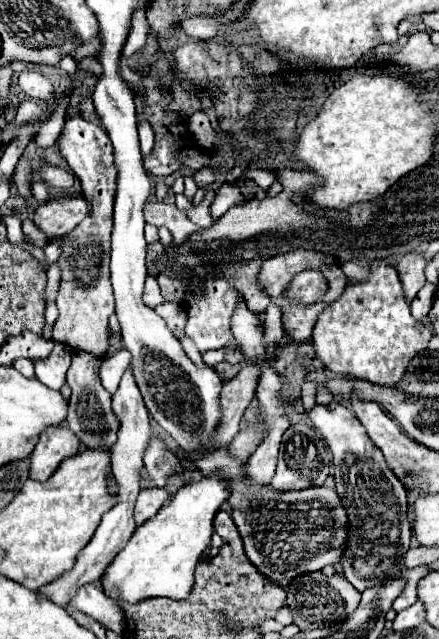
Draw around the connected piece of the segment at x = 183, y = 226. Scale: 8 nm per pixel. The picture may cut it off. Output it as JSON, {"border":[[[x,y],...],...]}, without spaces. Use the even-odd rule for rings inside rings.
{"border":[[[148,202],[144,206],[144,220],[156,228],[164,226],[170,230],[174,236],[174,244],[182,246],[190,240],[194,232],[204,230],[202,226],[194,224],[184,210],[178,210],[176,204],[166,204],[166,202]]]}

